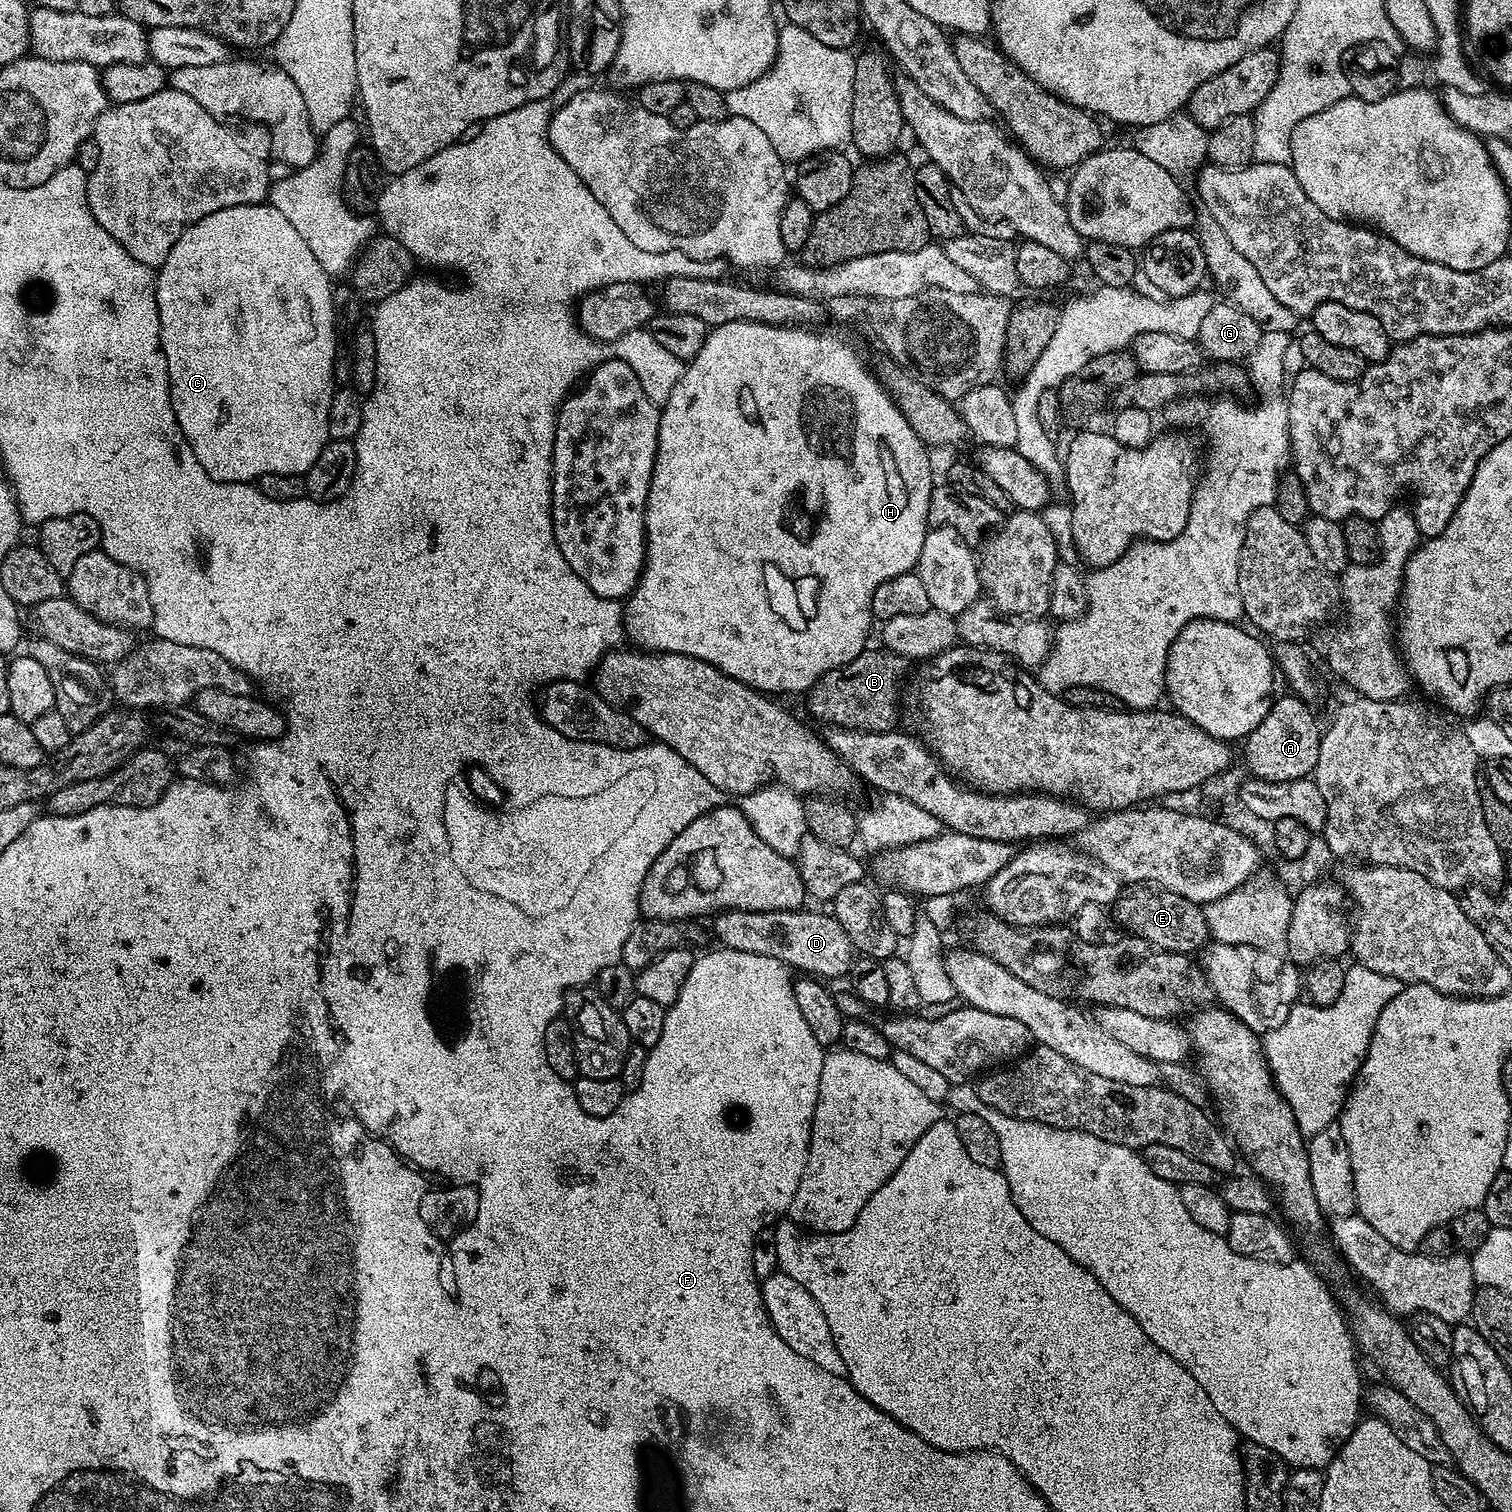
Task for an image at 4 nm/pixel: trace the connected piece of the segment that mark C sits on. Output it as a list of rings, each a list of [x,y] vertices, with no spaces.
[[[267,202],[263,204],[247,204],[246,206],[230,206],[226,210],[214,210],[214,214],[206,214],[206,218],[191,224],[176,239],[170,254],[166,254],[166,262],[156,272],[156,301],[158,302],[158,318],[160,319],[160,345],[166,354],[166,362],[168,363],[172,409],[178,418],[178,426],[182,430],[182,434],[194,450],[202,470],[206,470],[206,474],[210,474],[210,478],[214,478],[218,482],[226,482],[227,484],[247,484],[259,481],[260,477],[266,474],[303,476],[305,472],[310,470],[310,466],[314,466],[314,462],[318,462],[318,454],[322,454],[322,450],[328,445],[330,402],[332,401],[333,392],[338,387],[338,381],[336,381],[336,332],[338,333],[338,321],[336,319],[336,311],[334,310],[334,302],[332,301],[333,287],[333,281],[326,274],[326,270],[322,270],[322,266],[318,266],[318,258],[314,258],[314,254],[307,248],[306,242],[302,242],[302,238],[298,235],[298,230],[294,230],[294,226],[290,226],[289,220],[274,205]]]

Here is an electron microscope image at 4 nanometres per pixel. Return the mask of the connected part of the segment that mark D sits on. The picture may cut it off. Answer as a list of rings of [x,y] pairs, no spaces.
[[[730,908],[719,913],[711,923],[717,938],[721,940],[719,943],[725,948],[733,948],[738,954],[766,954],[766,958],[778,958],[778,962],[787,964],[789,969],[797,973],[800,971],[800,974],[823,978],[825,981],[835,976],[847,977],[852,970],[854,949],[850,938],[846,936],[846,930],[842,930],[836,917],[827,911],[808,911],[791,912],[784,909],[755,912]]]

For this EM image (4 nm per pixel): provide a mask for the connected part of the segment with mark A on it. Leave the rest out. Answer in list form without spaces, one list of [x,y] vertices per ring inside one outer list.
[[[1295,694],[1273,699],[1266,718],[1243,741],[1244,760],[1257,780],[1290,782],[1311,777],[1316,770],[1318,750],[1322,735],[1321,725],[1316,725],[1316,716],[1309,705]]]

